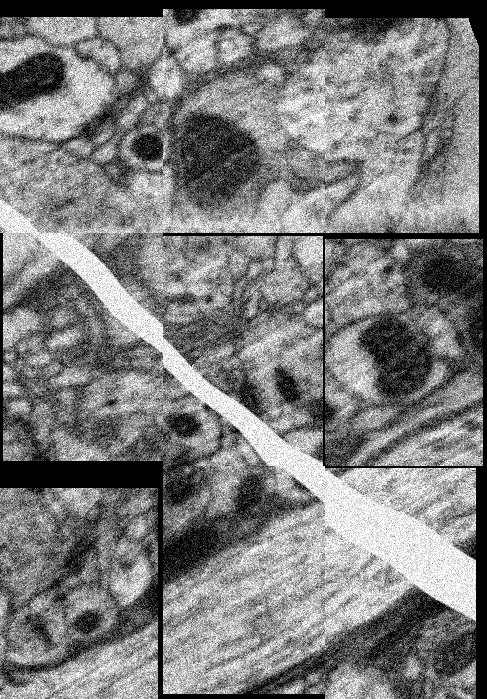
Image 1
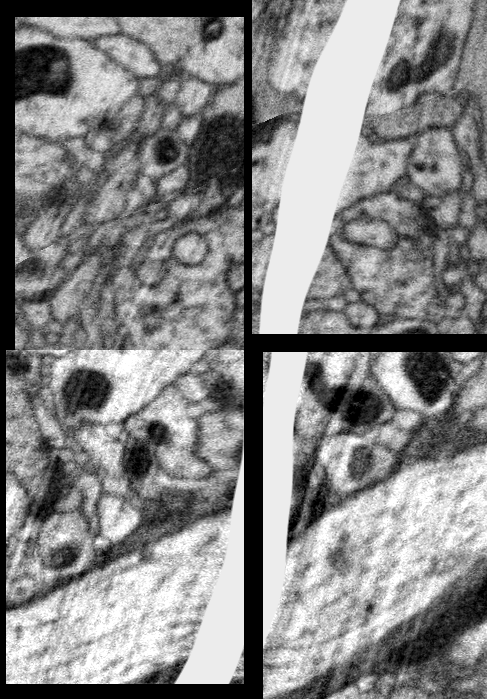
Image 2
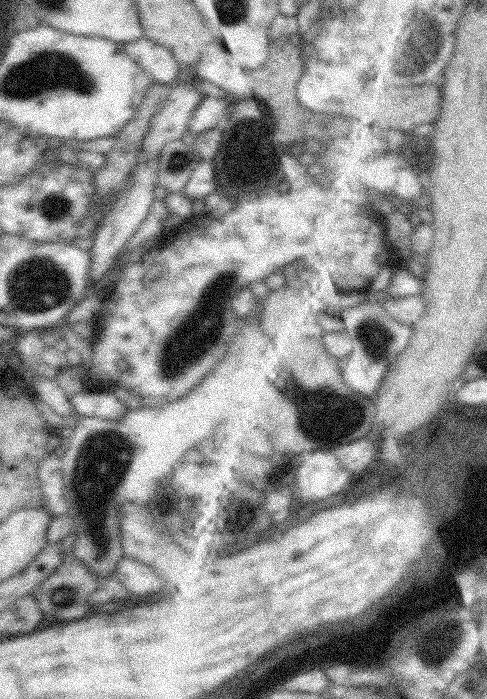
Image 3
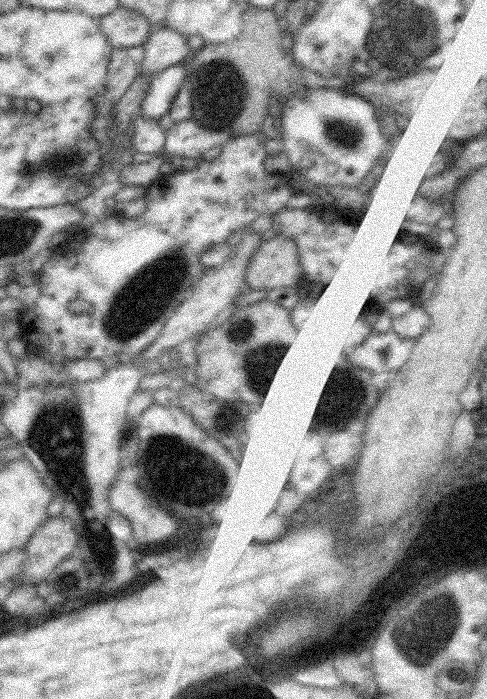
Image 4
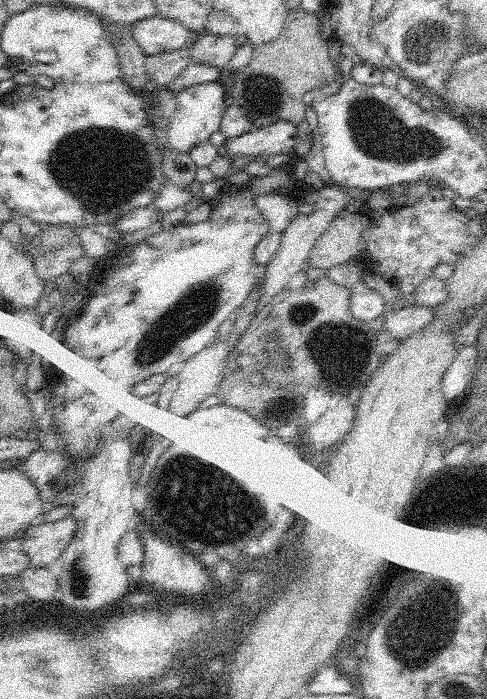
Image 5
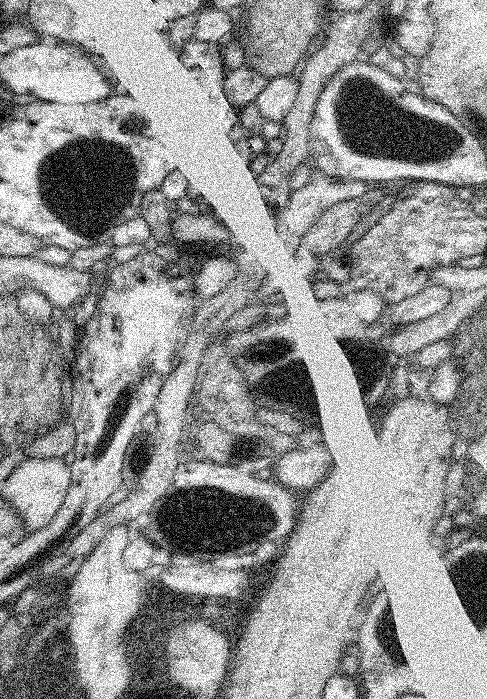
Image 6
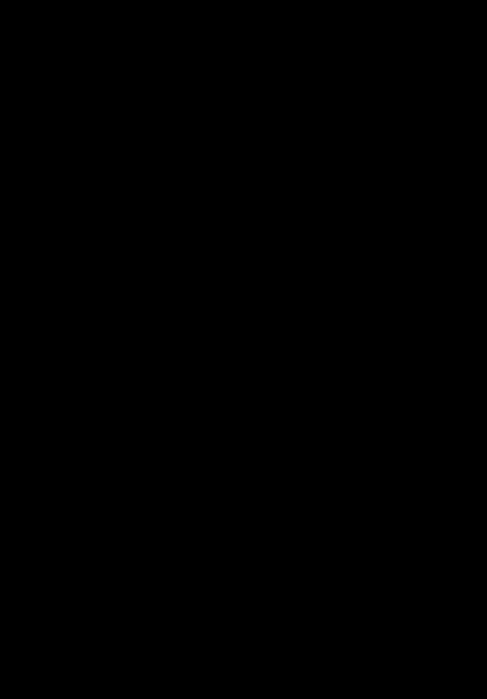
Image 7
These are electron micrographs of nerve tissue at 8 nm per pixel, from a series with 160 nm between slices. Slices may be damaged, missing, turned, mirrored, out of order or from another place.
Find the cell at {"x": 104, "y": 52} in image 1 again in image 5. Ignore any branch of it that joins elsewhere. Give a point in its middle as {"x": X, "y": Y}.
{"x": 159, "y": 35}

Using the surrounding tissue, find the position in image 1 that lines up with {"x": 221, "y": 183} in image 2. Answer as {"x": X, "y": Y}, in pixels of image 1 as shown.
{"x": 197, "y": 190}

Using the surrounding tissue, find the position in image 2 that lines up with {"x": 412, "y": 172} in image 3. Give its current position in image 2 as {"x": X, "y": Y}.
{"x": 467, "y": 170}

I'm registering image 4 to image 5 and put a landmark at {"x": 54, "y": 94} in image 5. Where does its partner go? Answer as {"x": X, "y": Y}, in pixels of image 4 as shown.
{"x": 31, "y": 100}

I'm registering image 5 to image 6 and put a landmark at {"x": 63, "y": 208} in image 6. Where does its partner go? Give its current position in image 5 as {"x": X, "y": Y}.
{"x": 69, "y": 190}

